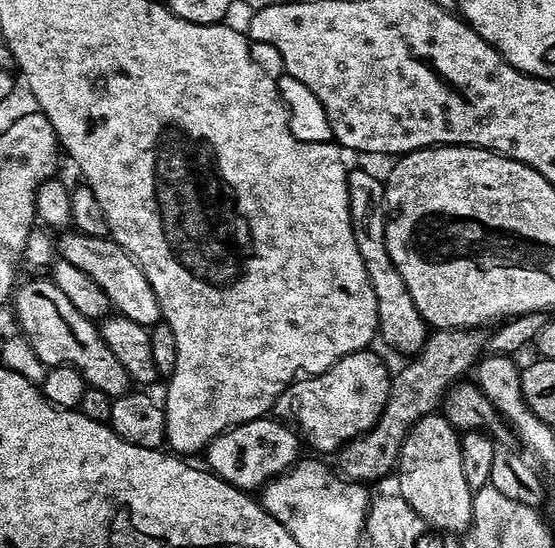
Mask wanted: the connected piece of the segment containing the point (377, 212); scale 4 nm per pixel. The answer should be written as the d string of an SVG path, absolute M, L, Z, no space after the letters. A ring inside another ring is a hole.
M369 171L348 172L349 176L349 212L351 213L351 229L355 233L355 245L359 249L359 257L363 257L363 265L367 269L367 277L371 281L371 289L375 289L375 305L377 306L377 330L379 339L389 347L402 351L405 357L412 357L421 349L427 334L427 324L415 301L411 301L411 293L399 273L395 269L395 261L391 261L387 249L387 233L385 221L385 184L376 179Z

